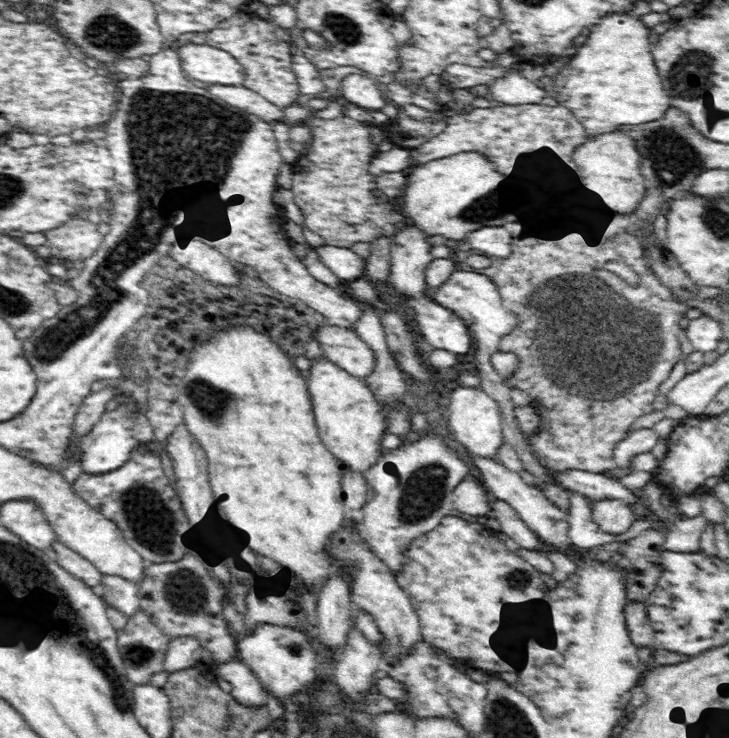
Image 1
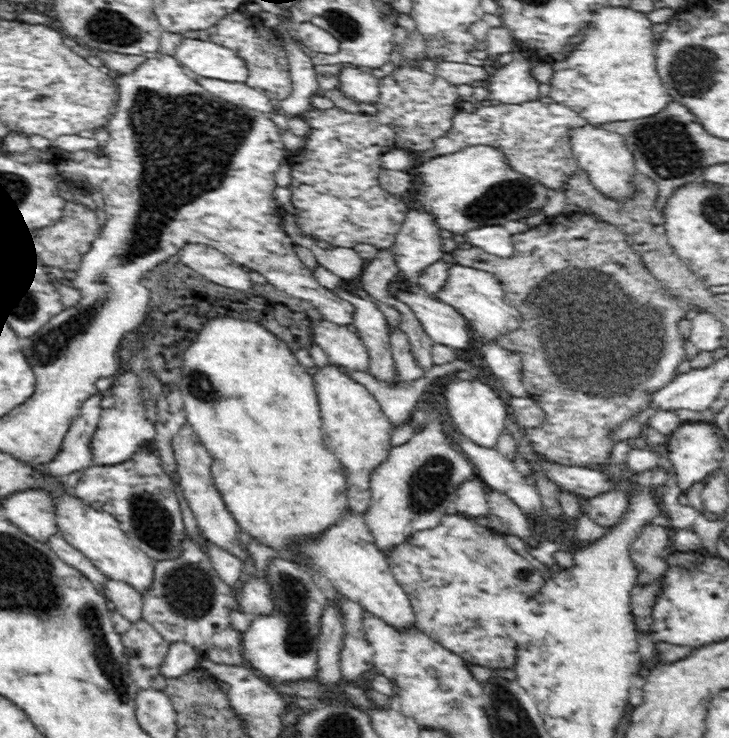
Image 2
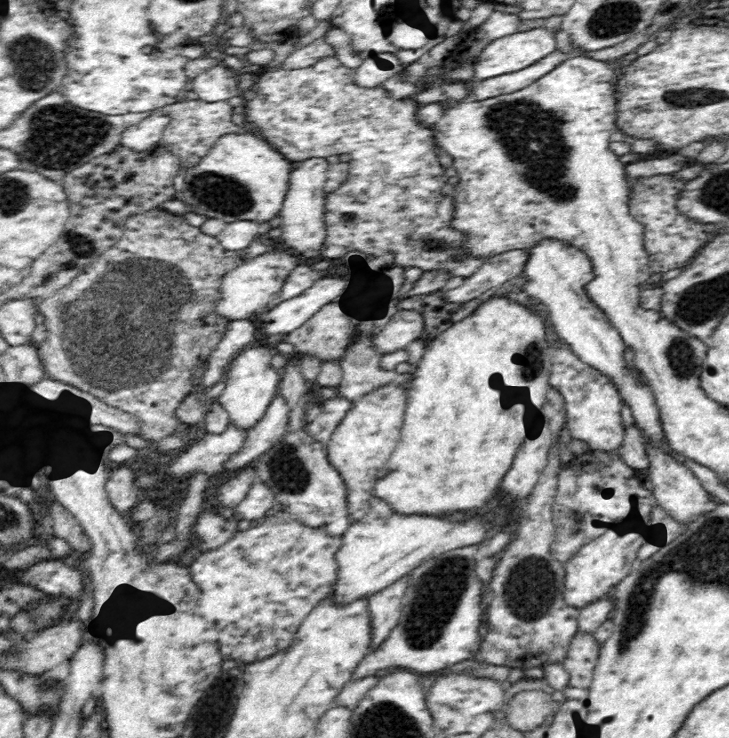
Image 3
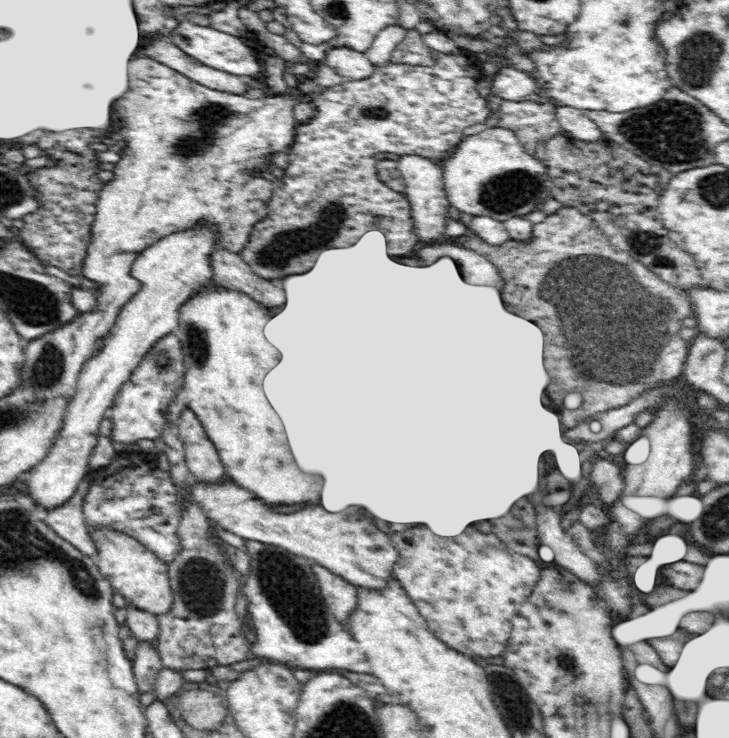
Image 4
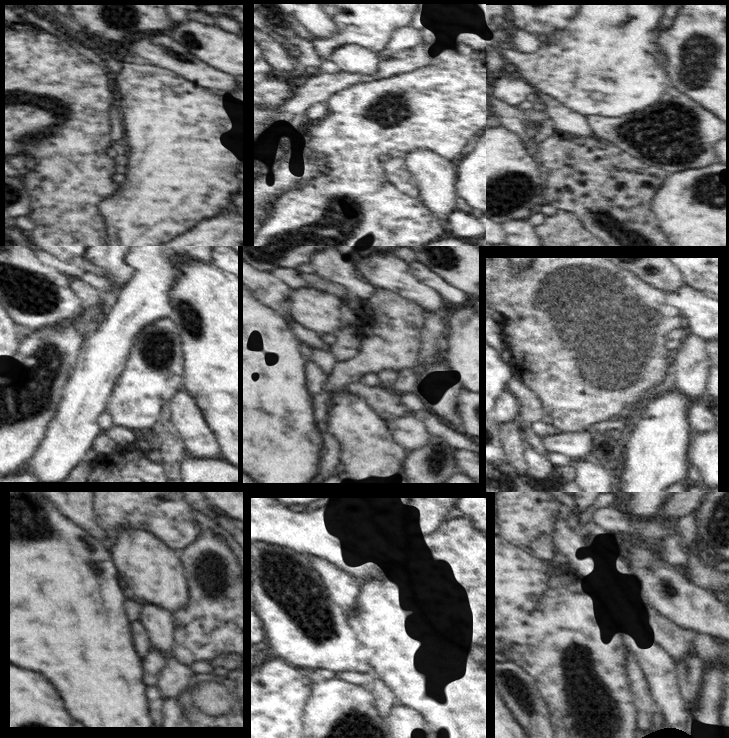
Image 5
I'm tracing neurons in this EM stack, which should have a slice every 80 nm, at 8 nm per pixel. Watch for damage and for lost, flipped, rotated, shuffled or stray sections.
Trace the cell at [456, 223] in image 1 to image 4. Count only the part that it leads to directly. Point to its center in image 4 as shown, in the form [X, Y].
[490, 174]

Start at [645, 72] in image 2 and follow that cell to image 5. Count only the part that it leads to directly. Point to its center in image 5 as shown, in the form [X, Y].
[605, 64]

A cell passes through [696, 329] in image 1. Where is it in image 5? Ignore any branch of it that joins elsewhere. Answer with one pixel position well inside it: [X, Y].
[707, 317]

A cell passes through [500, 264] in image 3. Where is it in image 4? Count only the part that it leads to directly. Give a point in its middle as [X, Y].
[228, 268]

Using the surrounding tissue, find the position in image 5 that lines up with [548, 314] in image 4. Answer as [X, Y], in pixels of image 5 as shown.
[536, 326]

